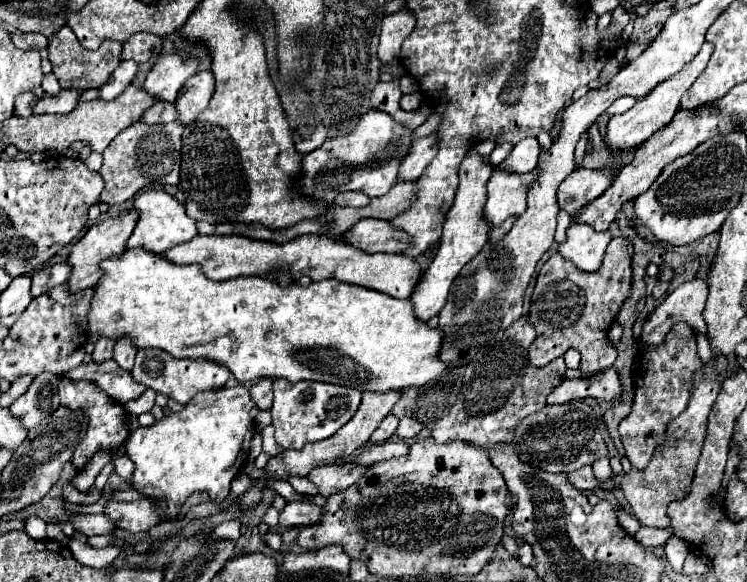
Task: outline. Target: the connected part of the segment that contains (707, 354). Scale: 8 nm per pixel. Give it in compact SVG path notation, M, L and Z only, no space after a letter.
M705 334L697 335L697 351L704 364L711 360L712 353L709 347L708 338Z

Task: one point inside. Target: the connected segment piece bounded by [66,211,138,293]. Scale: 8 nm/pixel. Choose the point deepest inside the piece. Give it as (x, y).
(109, 236)

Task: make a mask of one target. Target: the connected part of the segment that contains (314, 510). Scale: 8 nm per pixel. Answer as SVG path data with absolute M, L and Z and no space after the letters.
M288 503L280 511L280 525L282 527L300 527L300 525L314 525L322 519L324 509L314 503Z

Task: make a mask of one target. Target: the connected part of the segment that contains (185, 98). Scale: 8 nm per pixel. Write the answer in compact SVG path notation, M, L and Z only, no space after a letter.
M200 71L192 75L184 83L184 93L180 89L178 99L174 103L178 111L178 121L182 125L192 123L200 115L200 111L206 109L212 93L214 93L214 77L210 71Z

